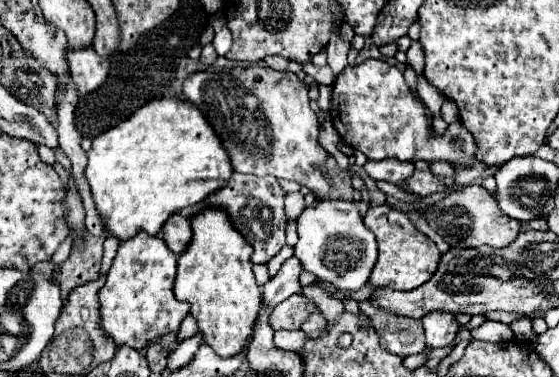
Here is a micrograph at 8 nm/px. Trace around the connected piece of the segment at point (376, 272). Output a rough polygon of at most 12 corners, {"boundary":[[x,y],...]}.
{"boundary":[[388,205],[370,207],[378,261],[368,285],[410,291],[440,251]]}

